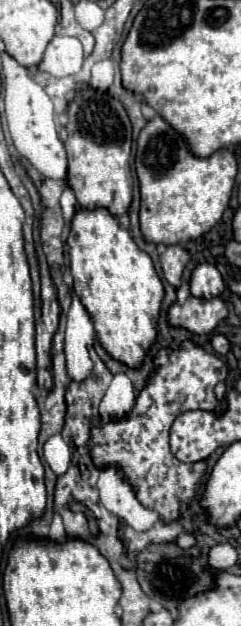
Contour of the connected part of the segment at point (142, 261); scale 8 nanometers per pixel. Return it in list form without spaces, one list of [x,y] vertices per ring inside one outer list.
[[[77,208],[67,236],[69,268],[87,308],[97,340],[119,362],[141,366],[149,346],[157,338],[157,318],[163,300],[163,284],[147,252],[139,250],[131,232],[107,208]]]

